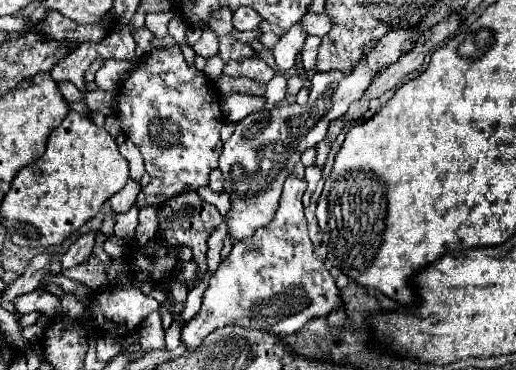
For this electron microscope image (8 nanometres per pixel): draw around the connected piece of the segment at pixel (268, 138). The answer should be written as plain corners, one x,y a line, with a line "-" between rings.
392,30
388,32
384,38
380,38
378,44
374,44
360,60
358,60
358,66
354,66
352,70
328,70
328,72
316,72
312,76
312,92
308,96
308,102
306,106
302,108
302,114
300,114
300,106
298,104
290,104
286,108
278,106
278,108
272,108
272,110
262,110
254,116
246,116
242,118
238,124
236,124
236,130
232,134
232,138
224,144
222,148
222,154
220,154
220,170
224,174
224,188
228,190
230,194
230,200
232,200
232,210
228,214
228,232
232,234
234,240
240,240
240,238
248,238
252,236
260,226
266,226
268,222
272,222
274,214
276,214
276,206
278,206
278,200
280,200
280,194
282,194
282,184
284,180
290,176
294,164
300,160
302,152
316,146
320,140
324,140
326,136
326,130
330,126
332,120
340,118
346,114
348,106
356,100
360,100
366,92
366,88
370,86
372,78
382,72
384,68
392,66
398,62
400,56
404,56
406,52
410,52
416,42
420,38
420,32
418,30

